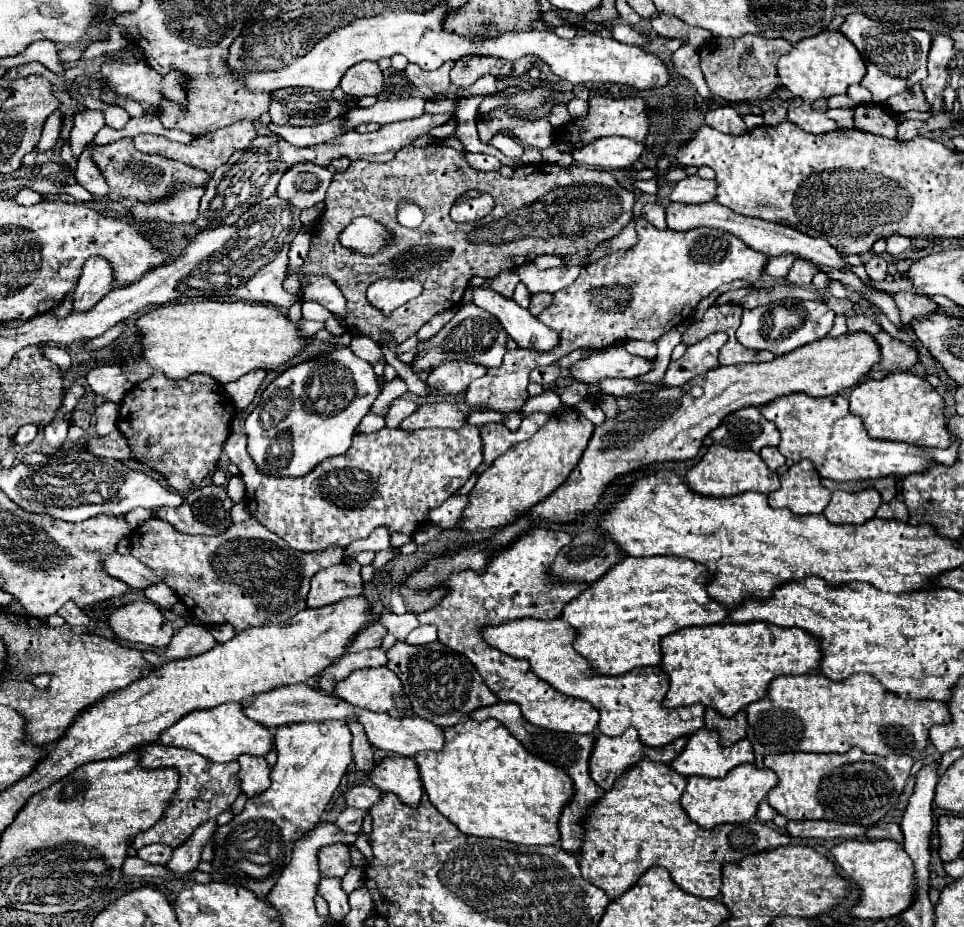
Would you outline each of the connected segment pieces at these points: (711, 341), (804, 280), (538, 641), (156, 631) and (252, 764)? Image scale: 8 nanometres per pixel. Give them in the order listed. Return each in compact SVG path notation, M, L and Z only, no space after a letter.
M711 333L697 345L687 347L683 357L671 361L663 383L667 387L679 387L685 385L689 379L719 367L719 349L725 341L727 341L725 333Z
M797 257L787 273L787 283L791 285L797 285L797 287L809 287L811 285L811 279L819 273L819 267L813 265L811 261L803 259L803 257Z
M523 617L515 621L507 621L501 625L485 625L481 627L483 639L499 649L501 653L527 659L531 671L545 683L553 685L555 691L561 691L575 699L589 701L595 709L599 709L599 731L603 735L615 737L625 729L635 727L639 731L639 739L647 747L663 747L673 743L683 735L693 735L703 727L703 705L691 705L677 709L663 709L661 701L669 689L667 675L659 667L633 669L625 675L607 677L597 675L591 667L585 667L585 659L575 653L573 639L575 631L571 625L565 625L561 619L533 619Z
M137 601L113 611L107 619L111 631L131 643L149 645L163 649L169 645L173 635L171 621L165 619L163 611L151 601Z
M239 757L241 763L241 791L251 797L255 793L261 793L269 787L269 765L265 761L265 757Z

